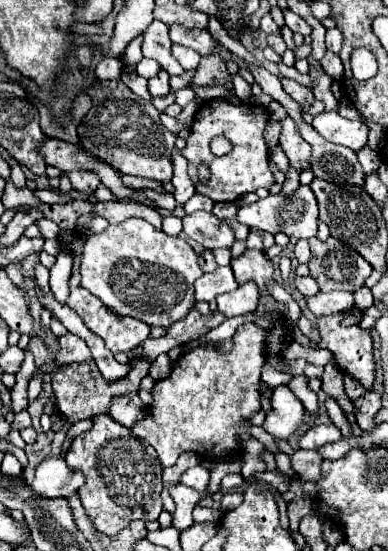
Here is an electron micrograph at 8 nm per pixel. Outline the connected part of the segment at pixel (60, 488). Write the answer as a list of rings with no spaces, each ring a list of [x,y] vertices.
[[[51,455],[39,463],[31,489],[43,497],[67,497],[67,493],[77,491],[83,483],[85,477],[79,469],[71,469],[65,457]]]

